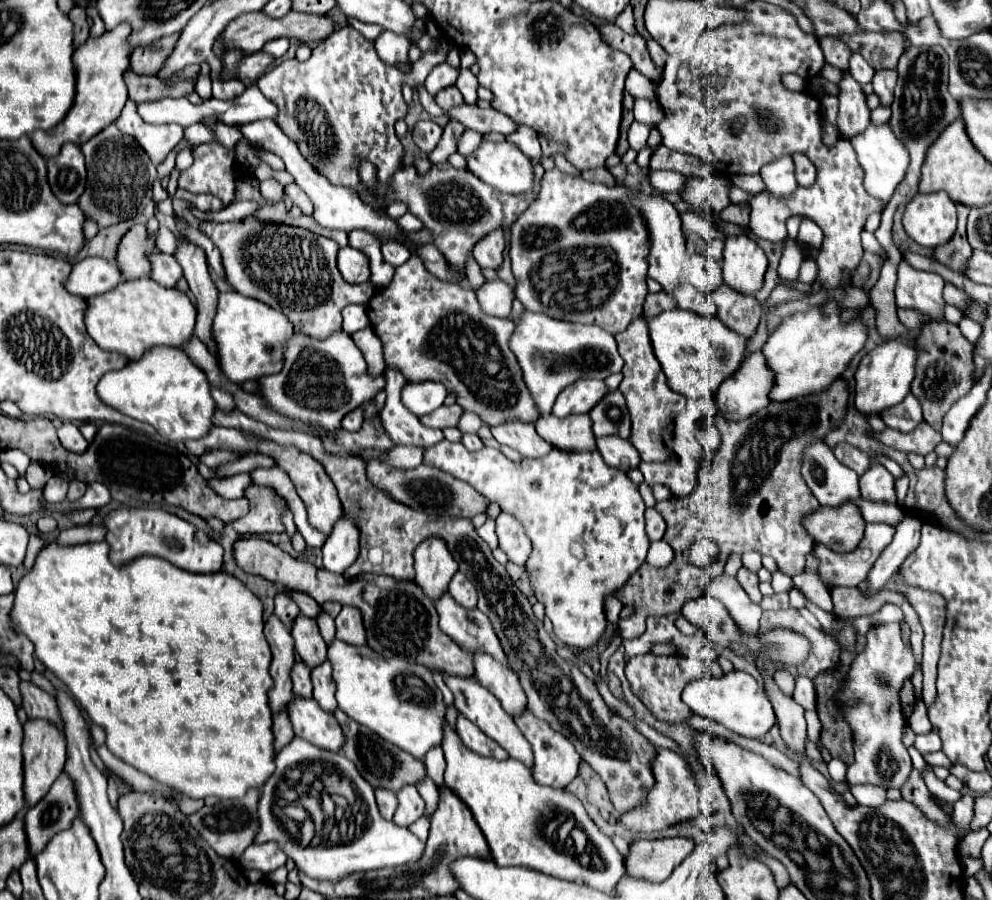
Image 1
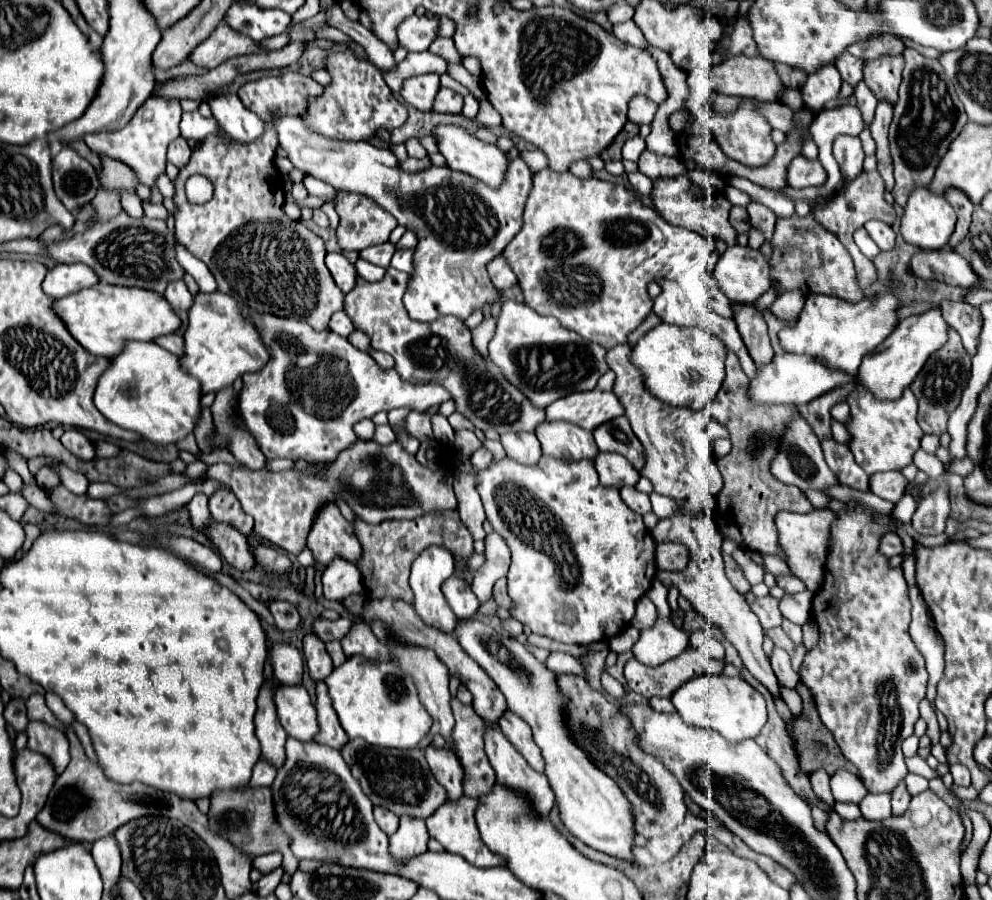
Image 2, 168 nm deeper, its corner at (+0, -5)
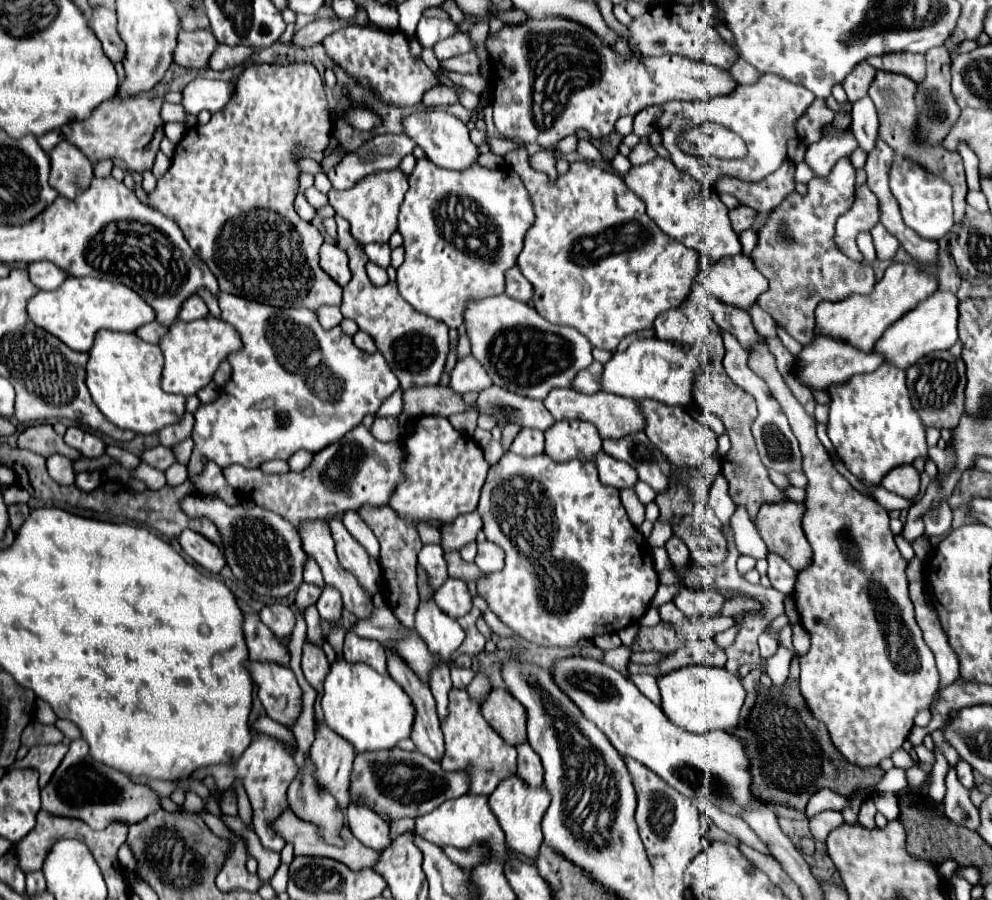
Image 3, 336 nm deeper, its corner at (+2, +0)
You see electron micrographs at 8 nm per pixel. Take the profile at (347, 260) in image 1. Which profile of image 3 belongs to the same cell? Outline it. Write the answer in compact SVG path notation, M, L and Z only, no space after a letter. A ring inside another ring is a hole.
M323 243L319 251L321 269L341 287L345 287L351 279L351 271L347 267L347 253L341 251L335 243Z

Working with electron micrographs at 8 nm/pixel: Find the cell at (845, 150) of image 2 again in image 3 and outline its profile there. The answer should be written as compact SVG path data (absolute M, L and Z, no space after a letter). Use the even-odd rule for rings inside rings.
M839 161L829 177L809 183L807 195L793 191L769 213L765 225L757 231L757 245L751 253L753 265L769 281L769 289L757 299L757 305L767 311L795 341L803 347L811 345L815 333L815 307L821 301L841 301L847 295L867 295L875 285L875 271L869 263L855 263L845 257L835 241L835 221L855 201L855 169L851 161Z

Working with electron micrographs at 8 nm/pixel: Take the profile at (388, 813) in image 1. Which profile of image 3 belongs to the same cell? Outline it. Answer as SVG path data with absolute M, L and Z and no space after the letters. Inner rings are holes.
M351 803L347 809L347 825L349 825L351 833L363 845L367 845L379 853L383 849L387 849L393 841L389 825L385 825L385 821L381 821L381 817L377 817L377 813L371 811L369 807Z

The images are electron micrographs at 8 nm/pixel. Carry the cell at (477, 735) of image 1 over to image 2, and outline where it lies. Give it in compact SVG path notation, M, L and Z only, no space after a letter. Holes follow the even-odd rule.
M457 698L451 700L455 730L453 738L457 744L457 756L467 774L467 784L473 792L465 792L465 796L477 798L485 794L495 784L495 770L489 764L489 758L483 748L483 722L475 714L471 706L463 706Z

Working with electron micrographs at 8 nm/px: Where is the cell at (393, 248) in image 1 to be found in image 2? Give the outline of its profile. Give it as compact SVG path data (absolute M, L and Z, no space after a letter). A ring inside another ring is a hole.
M385 242L385 244L377 244L377 246L371 246L367 250L361 250L361 258L377 264L377 266L383 266L383 268L389 268L389 262L391 262L391 256L395 252L395 246L391 242Z

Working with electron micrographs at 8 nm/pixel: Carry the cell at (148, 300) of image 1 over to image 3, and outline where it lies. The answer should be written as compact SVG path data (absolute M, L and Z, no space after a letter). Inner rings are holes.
M67 277L57 289L39 291L27 301L27 315L37 327L65 341L73 351L89 351L99 329L133 333L139 325L155 319L153 309L149 309L149 305L145 305L145 301L129 287L97 277Z

